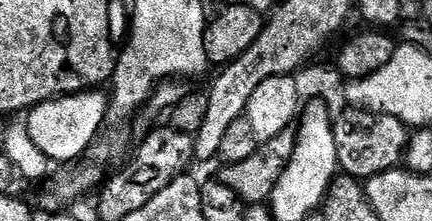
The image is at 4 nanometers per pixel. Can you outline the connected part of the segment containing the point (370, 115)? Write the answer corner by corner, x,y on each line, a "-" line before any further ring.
343,108
334,119
339,169
350,178
366,180
386,170
394,170
404,161
409,141
409,127
388,114
372,110

